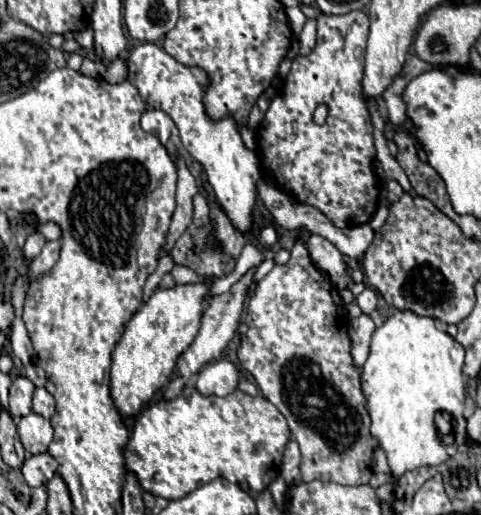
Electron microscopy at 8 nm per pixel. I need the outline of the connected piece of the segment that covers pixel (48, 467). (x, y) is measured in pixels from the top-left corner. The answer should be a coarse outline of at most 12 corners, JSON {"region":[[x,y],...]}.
{"region":[[40,453],[24,461],[22,475],[30,487],[52,479],[58,463]]}

